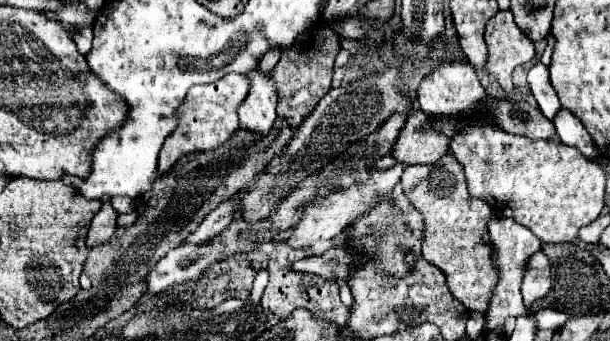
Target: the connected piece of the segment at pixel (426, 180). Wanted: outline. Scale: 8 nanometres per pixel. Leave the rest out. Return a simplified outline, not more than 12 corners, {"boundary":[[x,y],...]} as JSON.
{"boundary":[[453,154],[405,166],[425,260],[485,314],[497,284],[487,224]]}

